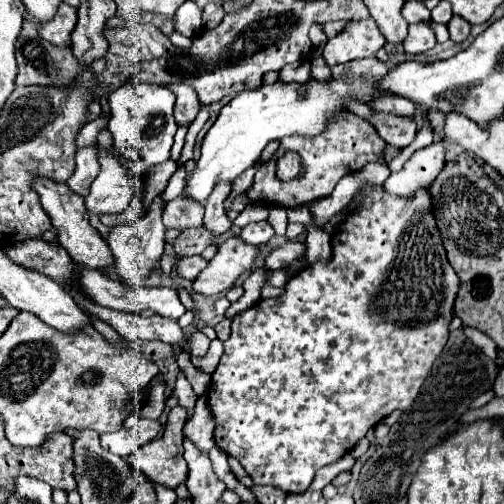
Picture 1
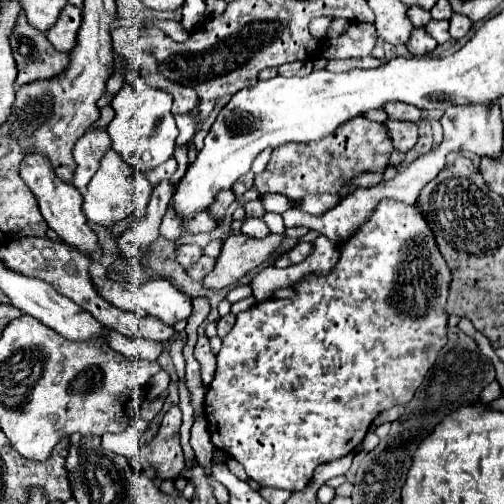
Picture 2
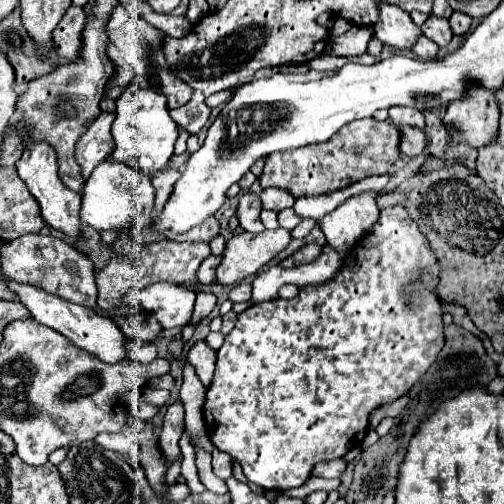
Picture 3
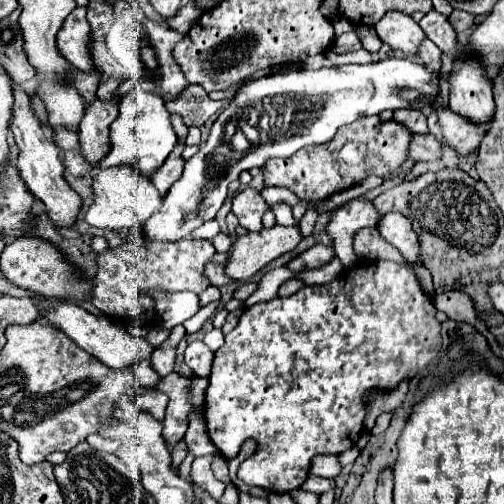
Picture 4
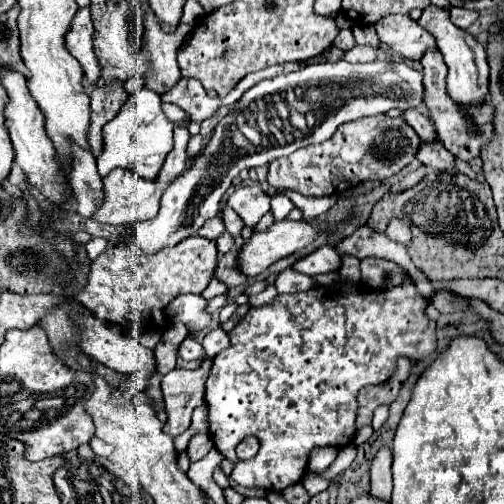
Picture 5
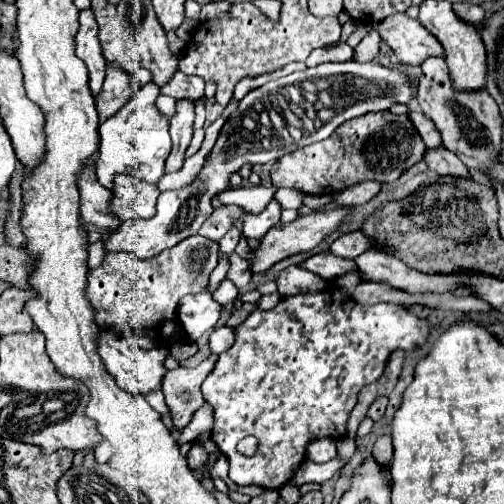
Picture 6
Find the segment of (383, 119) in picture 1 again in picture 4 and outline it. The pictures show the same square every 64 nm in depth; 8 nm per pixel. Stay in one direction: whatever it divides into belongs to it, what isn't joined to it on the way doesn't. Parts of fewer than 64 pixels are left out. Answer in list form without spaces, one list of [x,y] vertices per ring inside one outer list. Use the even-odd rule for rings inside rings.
[[[412,134],[408,144],[408,156],[414,162],[432,162],[440,158],[440,142],[432,134]]]

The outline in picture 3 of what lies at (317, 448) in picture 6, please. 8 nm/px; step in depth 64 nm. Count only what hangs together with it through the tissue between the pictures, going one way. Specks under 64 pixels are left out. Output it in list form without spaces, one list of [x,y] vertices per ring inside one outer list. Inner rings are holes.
[[[344,458],[320,462],[320,464],[316,464],[316,468],[314,468],[314,476],[320,476],[320,478],[338,478],[338,476],[342,476],[342,472],[346,470],[346,466],[348,466],[348,462],[346,462]]]

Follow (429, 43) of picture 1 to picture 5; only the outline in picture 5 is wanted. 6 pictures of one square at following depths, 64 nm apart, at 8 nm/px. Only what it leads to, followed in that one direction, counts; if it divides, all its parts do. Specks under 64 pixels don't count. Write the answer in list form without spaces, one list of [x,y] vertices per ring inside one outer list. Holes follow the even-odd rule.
[[[428,48],[420,60],[424,68],[424,88],[426,98],[424,104],[430,110],[430,116],[436,124],[436,132],[440,142],[460,160],[470,162],[472,158],[480,156],[480,148],[492,140],[492,102],[484,104],[484,108],[460,108],[458,104],[452,104],[448,92],[446,92],[446,64],[442,60],[442,54],[438,48]]]

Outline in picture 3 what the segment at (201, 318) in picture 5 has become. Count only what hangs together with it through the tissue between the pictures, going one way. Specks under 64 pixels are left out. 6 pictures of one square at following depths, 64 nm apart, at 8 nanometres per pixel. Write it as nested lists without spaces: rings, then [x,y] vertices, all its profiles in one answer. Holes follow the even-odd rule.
[[[156,282],[144,288],[132,288],[122,296],[124,304],[144,308],[164,328],[184,326],[194,310],[196,294],[170,282]]]

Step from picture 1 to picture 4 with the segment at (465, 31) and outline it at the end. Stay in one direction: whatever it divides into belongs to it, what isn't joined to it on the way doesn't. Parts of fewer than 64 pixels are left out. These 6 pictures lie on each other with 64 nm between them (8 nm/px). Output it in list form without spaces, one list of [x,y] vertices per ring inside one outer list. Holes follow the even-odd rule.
[[[454,10],[450,16],[448,16],[452,28],[456,32],[462,32],[462,30],[468,30],[472,24],[474,24],[474,16],[468,14],[468,12],[462,12],[462,10]]]

